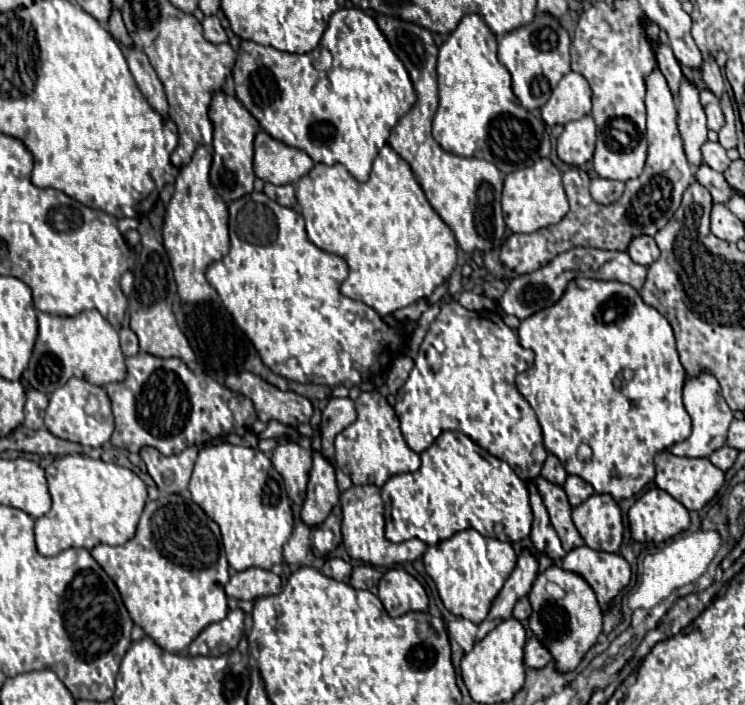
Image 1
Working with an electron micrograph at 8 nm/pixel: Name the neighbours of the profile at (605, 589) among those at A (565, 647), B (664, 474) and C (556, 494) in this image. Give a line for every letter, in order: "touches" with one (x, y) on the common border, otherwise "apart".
A: touches (586, 582)
B: apart
C: touches (575, 548)

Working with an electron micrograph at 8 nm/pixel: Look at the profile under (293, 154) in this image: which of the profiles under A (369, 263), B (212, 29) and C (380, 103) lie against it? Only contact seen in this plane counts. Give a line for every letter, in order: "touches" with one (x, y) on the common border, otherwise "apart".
A: touches (304, 175)
B: apart
C: touches (288, 144)

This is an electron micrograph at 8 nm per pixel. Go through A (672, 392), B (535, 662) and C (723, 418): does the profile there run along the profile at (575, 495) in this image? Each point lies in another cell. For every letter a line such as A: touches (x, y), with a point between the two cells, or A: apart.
A: touches (584, 480)
B: apart
C: apart

